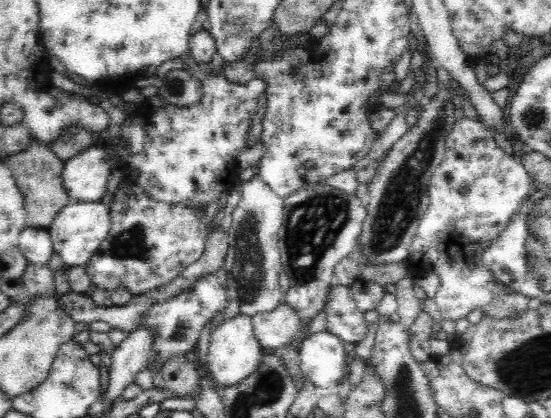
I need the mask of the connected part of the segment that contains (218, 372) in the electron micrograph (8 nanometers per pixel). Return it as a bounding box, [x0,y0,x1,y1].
[206,311,261,387]

